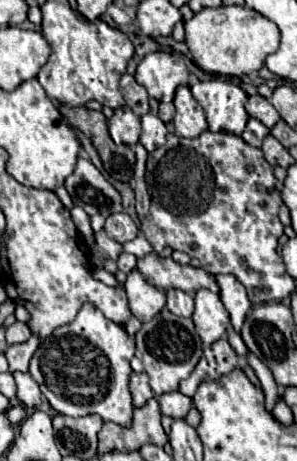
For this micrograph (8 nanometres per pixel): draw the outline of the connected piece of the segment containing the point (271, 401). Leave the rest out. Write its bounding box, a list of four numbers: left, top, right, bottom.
[248,352,280,412]

